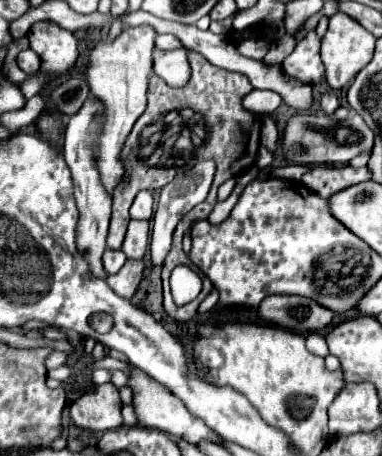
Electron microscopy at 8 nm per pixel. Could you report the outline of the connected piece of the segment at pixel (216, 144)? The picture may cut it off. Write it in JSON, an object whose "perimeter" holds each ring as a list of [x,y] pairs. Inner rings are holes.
{"perimeter":[[[188,51],[188,61],[192,67],[192,75],[184,87],[168,87],[160,77],[156,77],[156,75],[150,77],[148,107],[140,115],[140,119],[134,123],[134,129],[122,149],[122,161],[126,167],[126,175],[124,175],[124,181],[114,189],[112,219],[110,219],[110,231],[108,231],[108,247],[120,249],[124,235],[126,235],[126,227],[131,219],[129,210],[140,189],[158,189],[158,187],[162,189],[164,185],[170,183],[170,179],[174,179],[176,169],[180,169],[184,165],[194,165],[194,163],[206,161],[206,159],[212,159],[218,165],[218,171],[216,171],[216,177],[214,177],[207,198],[178,223],[174,231],[172,251],[168,253],[168,257],[162,265],[164,311],[176,321],[192,319],[196,315],[200,301],[214,287],[212,281],[182,251],[182,237],[194,221],[206,219],[210,215],[210,211],[216,205],[218,187],[224,181],[236,177],[242,169],[255,164],[260,146],[260,127],[262,127],[260,115],[242,107],[242,97],[246,97],[254,89],[244,75],[218,69],[218,67],[210,65],[200,53],[194,53],[194,51]],[[249,125],[251,125],[251,130],[248,130]],[[172,133],[176,133],[176,135],[172,135]],[[176,265],[188,265],[190,269],[198,271],[196,273],[204,281],[200,295],[182,307],[174,305],[170,287],[168,287],[168,275],[172,273],[172,269]]]}

